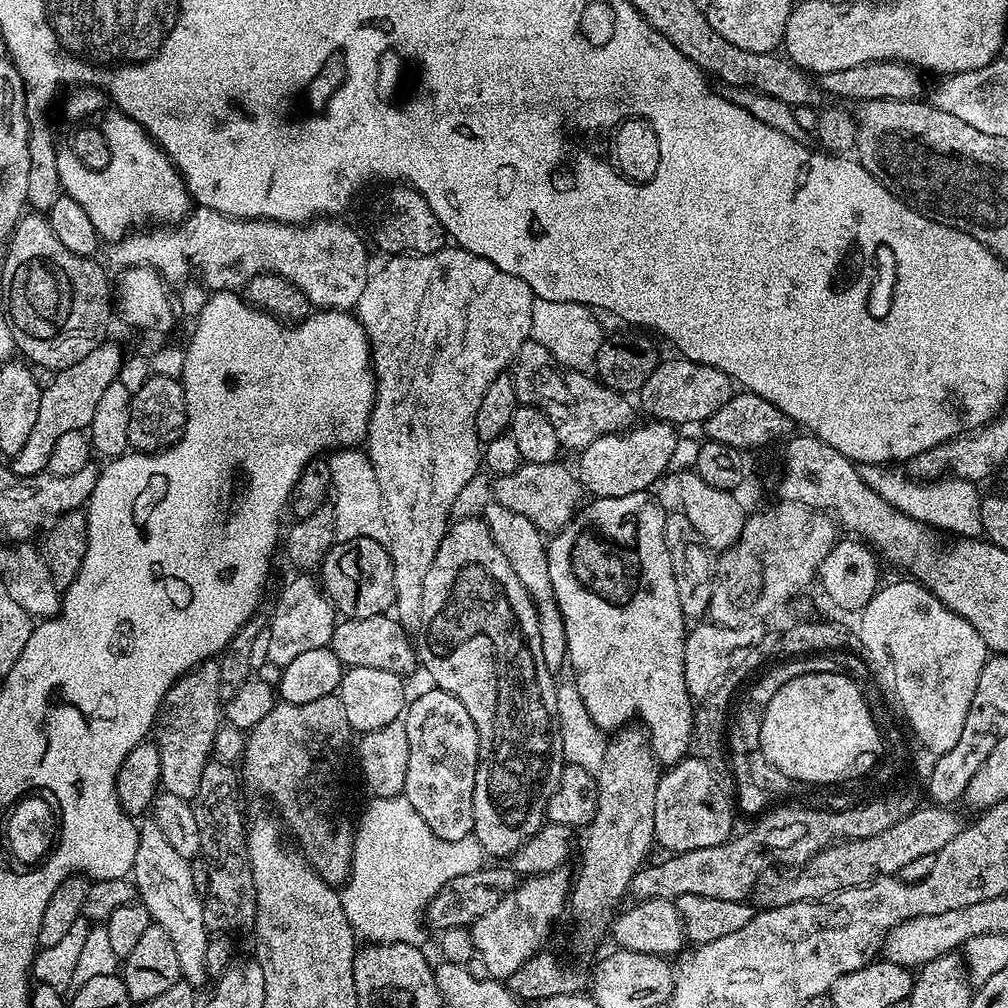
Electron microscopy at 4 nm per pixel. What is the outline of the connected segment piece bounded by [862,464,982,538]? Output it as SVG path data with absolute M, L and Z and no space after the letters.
M869 464L863 469L862 475L868 483L890 506L894 506L902 514L915 520L921 520L929 528L939 530L956 538L965 536L979 537L982 529L980 526L980 501L981 493L976 493L977 485L970 480L959 480L956 476L949 476L935 482L913 480L907 471L900 472L896 466L882 464Z

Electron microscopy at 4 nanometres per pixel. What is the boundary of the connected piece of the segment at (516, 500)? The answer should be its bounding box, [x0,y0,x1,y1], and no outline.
[491,463,586,534]

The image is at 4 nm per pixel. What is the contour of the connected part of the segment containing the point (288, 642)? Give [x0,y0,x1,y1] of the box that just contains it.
[267,574,338,665]

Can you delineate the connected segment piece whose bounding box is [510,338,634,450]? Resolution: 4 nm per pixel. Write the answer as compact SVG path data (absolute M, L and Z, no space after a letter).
M529 338L518 350L510 365L510 375L517 390L528 387L527 399L541 408L558 430L558 442L565 448L583 450L598 438L611 432L623 432L633 427L632 404L623 392L615 392L600 383L595 375L578 372L557 364L537 340Z

